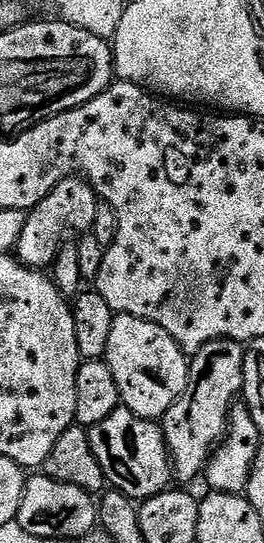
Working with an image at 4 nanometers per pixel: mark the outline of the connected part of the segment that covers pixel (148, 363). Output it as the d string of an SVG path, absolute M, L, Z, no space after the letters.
M118 314L111 324L111 337L107 340L104 362L115 376L121 405L135 412L140 418L160 420L183 396L189 383L190 359L177 341L159 324L136 318L130 314Z

